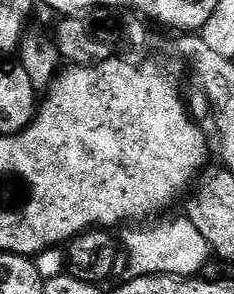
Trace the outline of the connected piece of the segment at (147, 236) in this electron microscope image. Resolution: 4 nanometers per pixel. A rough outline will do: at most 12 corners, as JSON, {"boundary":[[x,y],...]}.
{"boundary":[[185,215],[121,234],[136,277],[189,277],[212,254]]}

